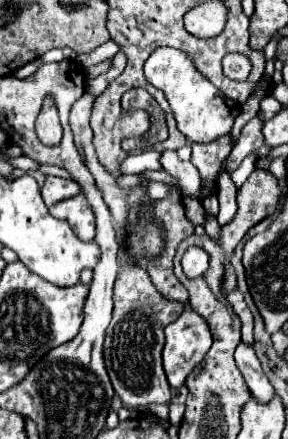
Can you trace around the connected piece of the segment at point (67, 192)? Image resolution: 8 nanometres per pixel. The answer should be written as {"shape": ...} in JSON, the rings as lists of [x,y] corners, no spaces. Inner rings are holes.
{"shape":[[[46,175],[44,185],[42,185],[42,199],[44,199],[46,207],[52,207],[56,201],[74,197],[78,191],[80,191],[80,185],[76,185],[76,181]]]}

